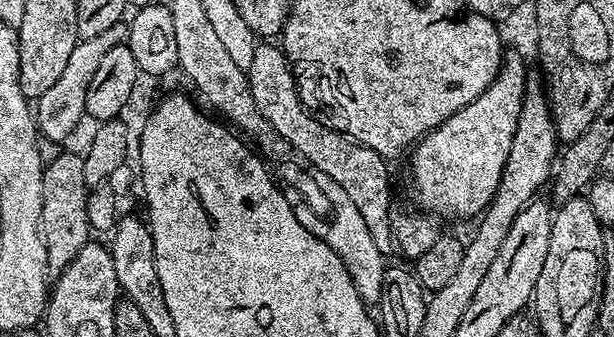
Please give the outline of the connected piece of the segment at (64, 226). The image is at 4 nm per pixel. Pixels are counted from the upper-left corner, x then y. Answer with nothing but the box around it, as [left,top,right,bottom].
[42,152,91,272]

